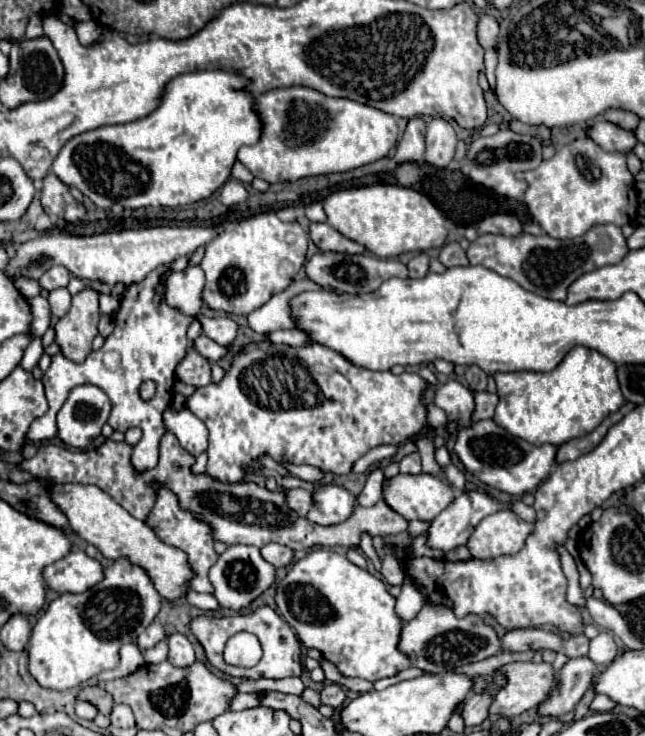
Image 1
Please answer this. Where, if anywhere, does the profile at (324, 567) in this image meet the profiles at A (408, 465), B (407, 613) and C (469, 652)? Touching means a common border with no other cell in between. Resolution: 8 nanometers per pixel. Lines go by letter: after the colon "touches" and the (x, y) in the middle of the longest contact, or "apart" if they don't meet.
A: apart
B: touches (395, 611)
C: touches (399, 649)

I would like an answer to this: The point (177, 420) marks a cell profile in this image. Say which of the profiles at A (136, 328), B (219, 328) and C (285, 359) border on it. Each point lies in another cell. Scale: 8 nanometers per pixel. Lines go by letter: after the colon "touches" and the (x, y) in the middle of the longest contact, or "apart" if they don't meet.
A: touches (163, 420)
B: apart
C: touches (202, 421)

